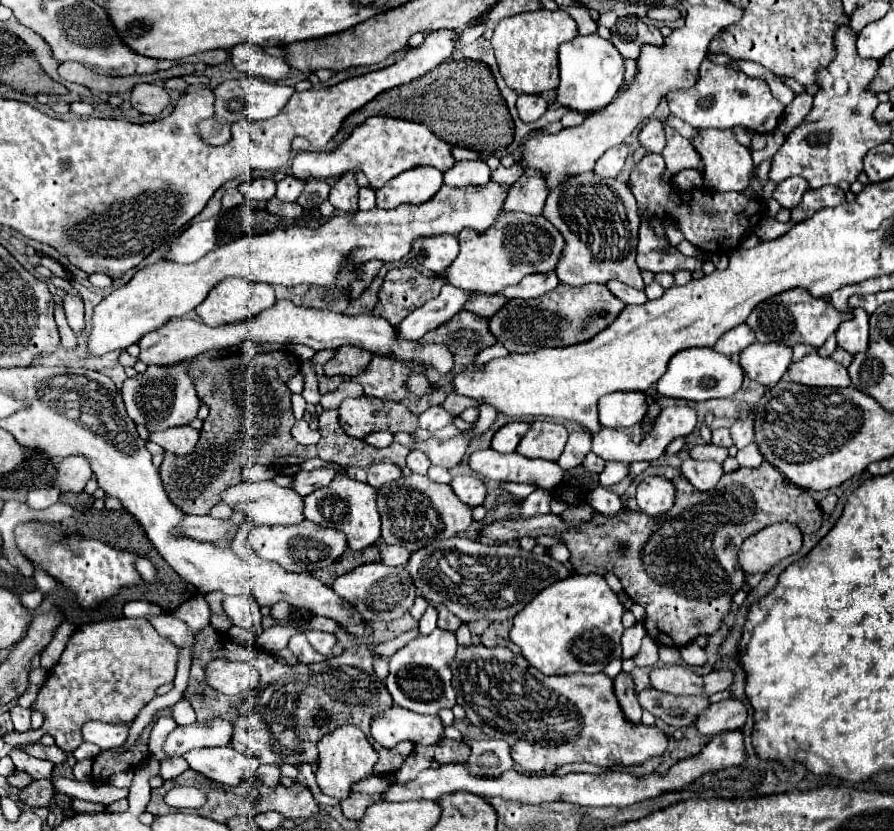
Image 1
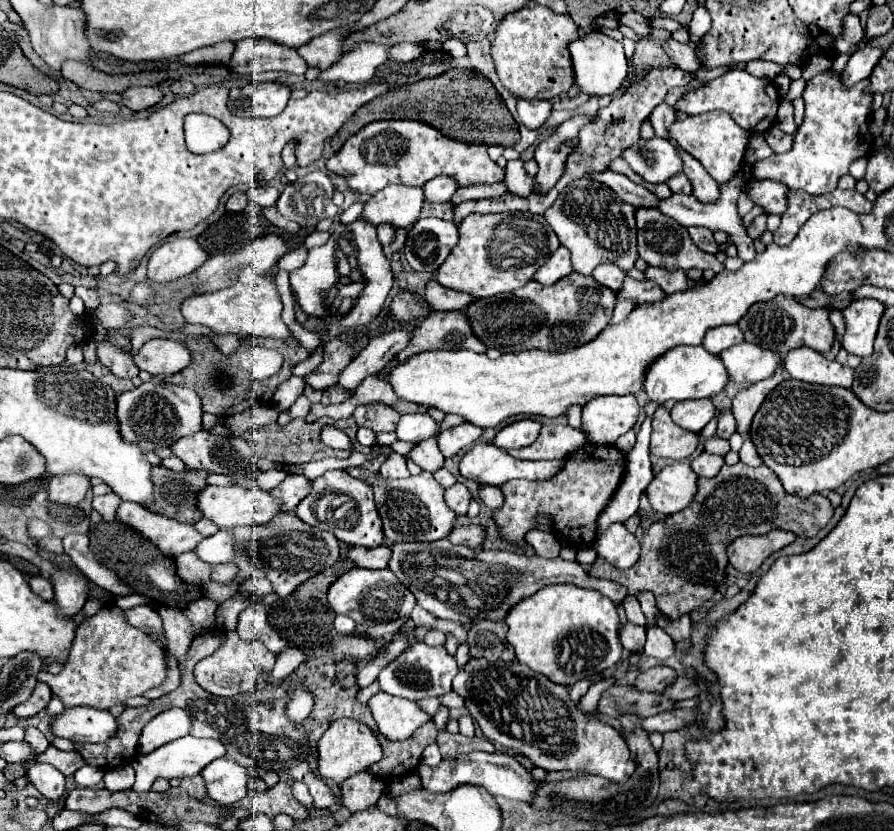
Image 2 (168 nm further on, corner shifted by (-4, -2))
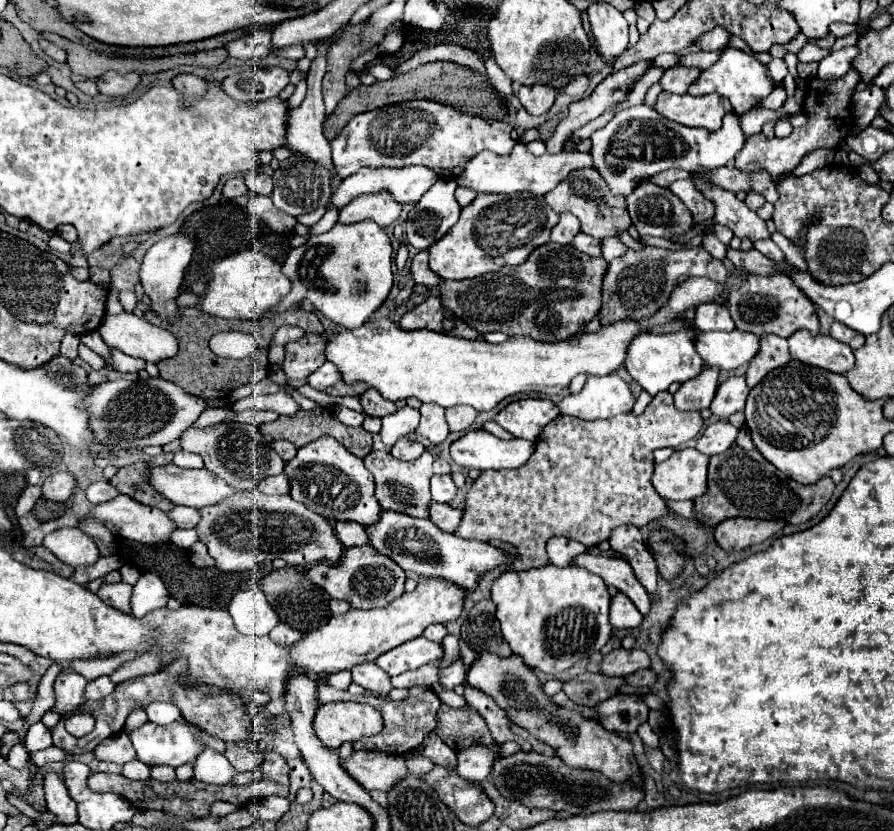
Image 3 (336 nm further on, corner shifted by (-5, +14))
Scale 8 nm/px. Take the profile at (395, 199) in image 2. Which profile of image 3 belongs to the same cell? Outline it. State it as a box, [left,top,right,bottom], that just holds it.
[337,192,401,228]

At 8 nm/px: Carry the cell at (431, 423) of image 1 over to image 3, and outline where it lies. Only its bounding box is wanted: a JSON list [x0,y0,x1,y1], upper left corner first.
[379,406,419,446]

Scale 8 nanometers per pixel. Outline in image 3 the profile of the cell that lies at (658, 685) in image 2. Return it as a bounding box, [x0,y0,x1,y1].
[601,648,649,676]

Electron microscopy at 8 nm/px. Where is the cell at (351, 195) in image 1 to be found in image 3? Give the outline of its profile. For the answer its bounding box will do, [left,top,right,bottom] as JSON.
[275,220,393,328]

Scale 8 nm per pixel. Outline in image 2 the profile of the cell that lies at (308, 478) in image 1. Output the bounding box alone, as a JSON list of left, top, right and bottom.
[270,476,310,512]

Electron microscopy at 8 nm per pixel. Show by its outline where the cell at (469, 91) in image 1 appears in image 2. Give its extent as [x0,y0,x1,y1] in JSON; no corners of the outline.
[332,68,520,150]

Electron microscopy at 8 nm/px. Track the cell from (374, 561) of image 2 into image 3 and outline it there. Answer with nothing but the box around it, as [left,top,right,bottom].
[335,522,369,548]

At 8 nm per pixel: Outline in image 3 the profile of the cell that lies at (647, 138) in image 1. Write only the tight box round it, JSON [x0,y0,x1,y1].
[661,66,703,94]

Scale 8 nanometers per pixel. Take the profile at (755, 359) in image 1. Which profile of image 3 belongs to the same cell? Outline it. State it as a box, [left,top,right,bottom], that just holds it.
[695,330,759,370]

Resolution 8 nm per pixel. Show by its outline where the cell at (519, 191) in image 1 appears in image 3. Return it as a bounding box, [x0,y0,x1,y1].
[545,62,651,154]

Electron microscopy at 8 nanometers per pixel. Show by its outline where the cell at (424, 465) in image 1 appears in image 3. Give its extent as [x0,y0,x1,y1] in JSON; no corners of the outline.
[417,404,449,446]

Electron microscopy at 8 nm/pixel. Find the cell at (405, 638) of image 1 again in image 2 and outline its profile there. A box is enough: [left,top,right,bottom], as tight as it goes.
[272,648,308,680]

